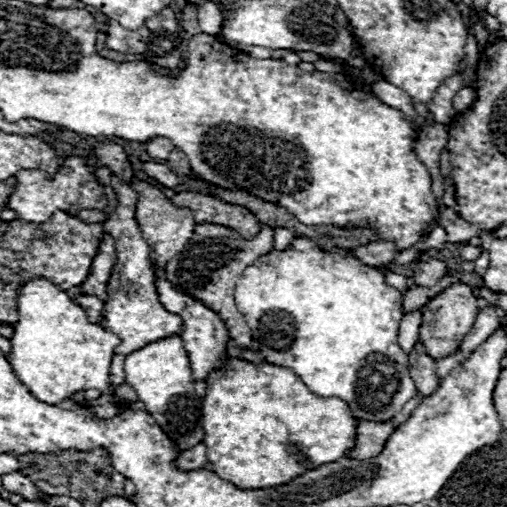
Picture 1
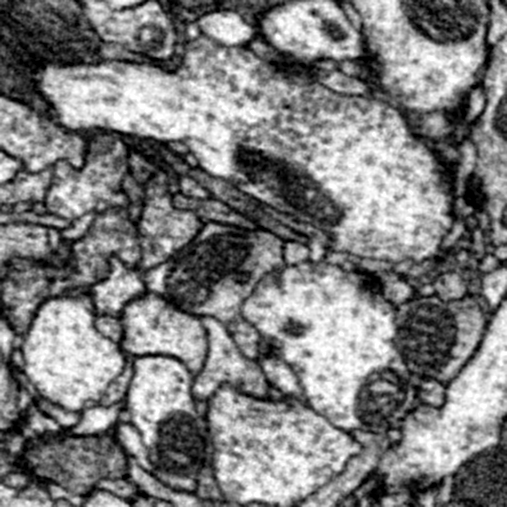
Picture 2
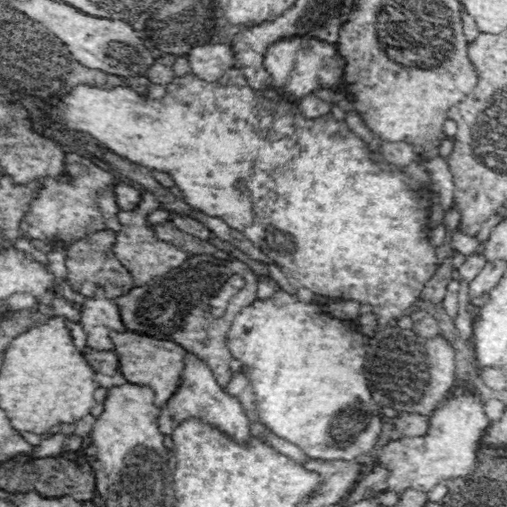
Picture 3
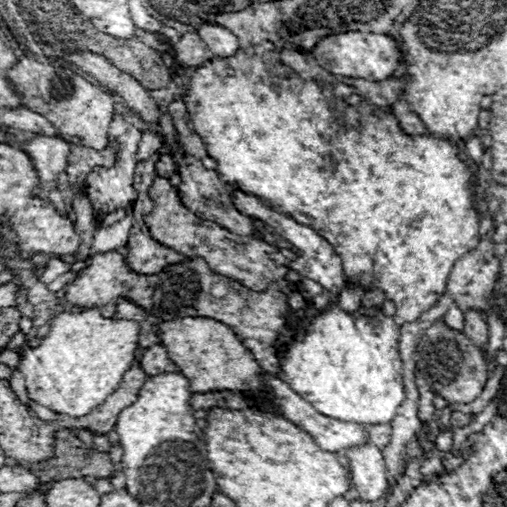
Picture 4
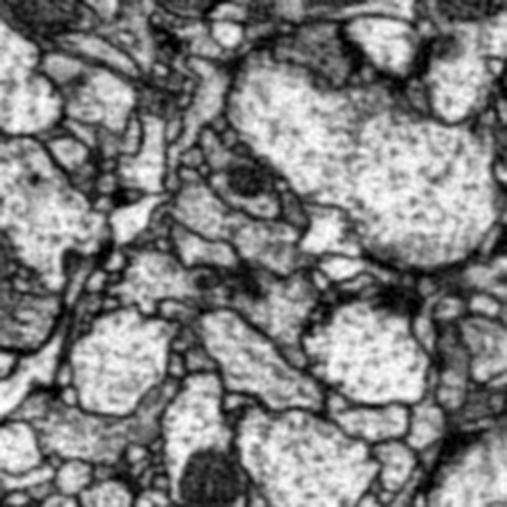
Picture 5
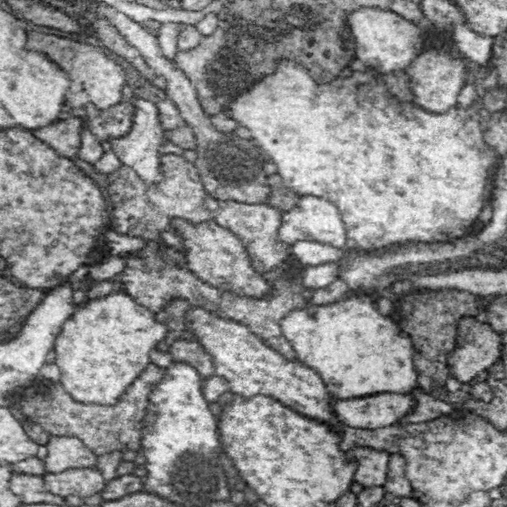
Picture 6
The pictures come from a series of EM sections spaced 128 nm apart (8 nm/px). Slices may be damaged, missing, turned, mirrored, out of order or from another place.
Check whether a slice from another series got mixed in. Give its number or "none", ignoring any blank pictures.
none

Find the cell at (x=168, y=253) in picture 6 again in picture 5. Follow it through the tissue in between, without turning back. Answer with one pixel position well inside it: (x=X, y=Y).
(x=282, y=308)

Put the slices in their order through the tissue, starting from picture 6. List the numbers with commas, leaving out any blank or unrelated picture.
6, 5, 4, 3, 2, 1

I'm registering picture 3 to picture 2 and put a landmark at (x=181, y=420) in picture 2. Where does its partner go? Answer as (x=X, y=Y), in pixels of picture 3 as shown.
(x=147, y=443)

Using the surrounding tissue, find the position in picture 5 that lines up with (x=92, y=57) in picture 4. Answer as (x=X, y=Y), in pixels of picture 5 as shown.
(x=108, y=56)

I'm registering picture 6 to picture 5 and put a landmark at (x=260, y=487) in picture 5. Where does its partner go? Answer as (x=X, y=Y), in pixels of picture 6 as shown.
(x=240, y=473)

